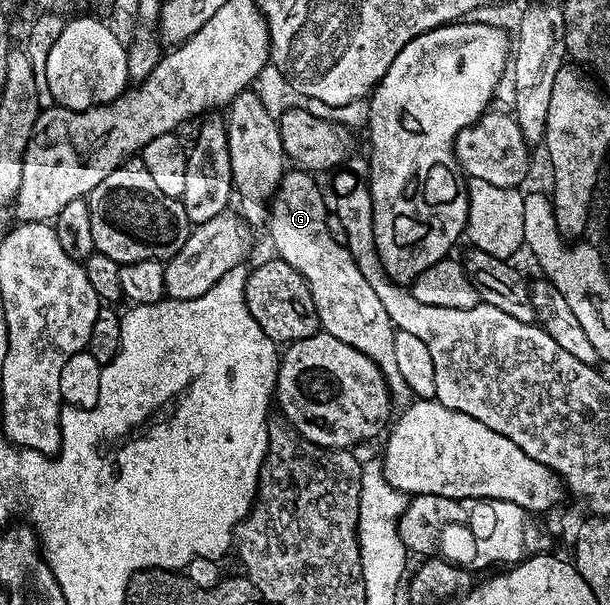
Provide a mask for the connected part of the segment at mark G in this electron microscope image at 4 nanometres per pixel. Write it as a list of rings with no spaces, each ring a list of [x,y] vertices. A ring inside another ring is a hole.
[[[296,167],[290,168],[282,177],[281,182],[277,184],[277,192],[273,194],[273,200],[270,201],[267,210],[267,225],[269,221],[269,237],[273,240],[273,249],[278,258],[287,263],[291,263],[291,267],[295,267],[295,271],[299,271],[299,275],[303,275],[303,279],[308,283],[311,291],[311,299],[315,303],[315,311],[317,312],[317,319],[320,328],[324,332],[335,335],[335,339],[343,339],[343,343],[347,343],[351,347],[355,347],[355,351],[363,351],[363,355],[367,355],[367,359],[371,359],[378,367],[382,375],[385,376],[385,382],[389,388],[389,396],[392,398],[394,404],[399,407],[404,407],[412,402],[413,396],[410,388],[407,387],[407,379],[403,379],[403,375],[399,371],[399,366],[395,363],[395,330],[391,319],[387,315],[387,311],[383,308],[383,303],[379,303],[379,295],[375,295],[374,289],[369,286],[367,279],[363,279],[363,274],[359,272],[359,267],[355,267],[355,259],[351,259],[349,249],[346,245],[340,245],[335,241],[334,236],[327,229],[327,219],[331,214],[330,206],[327,204],[327,197],[321,194],[321,189],[317,186],[318,178],[314,174]]]

